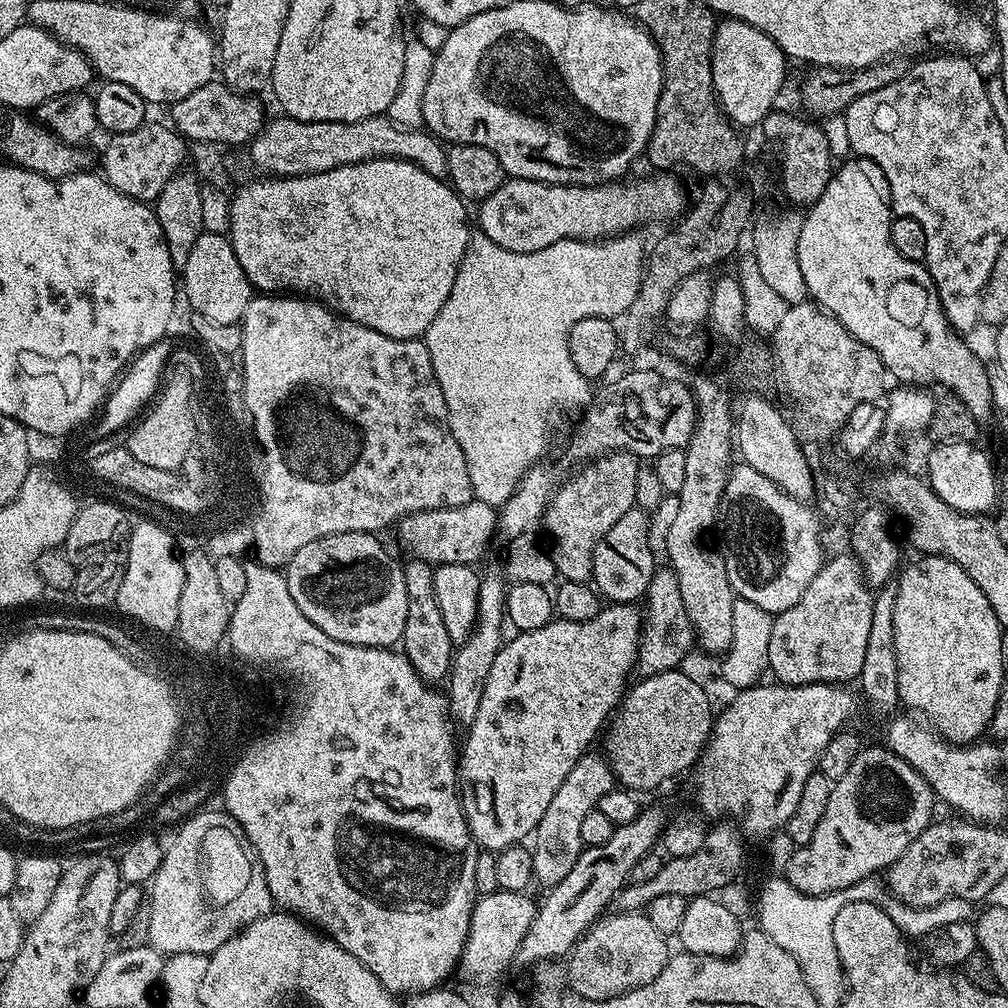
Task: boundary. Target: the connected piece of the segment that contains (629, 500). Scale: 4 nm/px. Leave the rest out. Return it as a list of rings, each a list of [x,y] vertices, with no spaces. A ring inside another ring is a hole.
[[[609,451],[606,456],[585,463],[573,480],[551,493],[542,528],[552,539],[550,551],[560,580],[583,584],[591,581],[596,547],[606,538],[610,526],[636,503],[634,485],[640,467],[641,461],[632,453]]]

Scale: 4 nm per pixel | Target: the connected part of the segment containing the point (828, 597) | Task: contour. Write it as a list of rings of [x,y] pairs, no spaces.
[[[851,554],[825,559],[814,582],[806,586],[806,594],[790,606],[790,610],[775,613],[770,630],[770,658],[768,667],[771,675],[782,684],[839,684],[855,681],[866,658],[866,641],[870,634],[870,614],[874,592],[864,580],[860,561]]]

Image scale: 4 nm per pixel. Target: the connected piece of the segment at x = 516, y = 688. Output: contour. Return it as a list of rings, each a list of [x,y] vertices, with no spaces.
[[[635,603],[613,604],[601,607],[597,616],[590,622],[570,622],[554,618],[546,626],[529,632],[516,632],[507,642],[500,645],[498,658],[490,666],[490,674],[486,678],[486,686],[482,686],[482,703],[478,705],[478,714],[474,714],[472,723],[467,725],[468,741],[463,741],[462,751],[458,756],[458,791],[460,805],[468,823],[470,834],[475,838],[481,849],[493,854],[499,854],[505,848],[519,845],[533,835],[536,827],[542,822],[542,814],[546,814],[546,806],[558,794],[558,786],[566,782],[566,774],[574,770],[580,757],[593,747],[592,739],[601,735],[602,729],[609,723],[610,717],[619,709],[626,689],[629,687],[628,675],[637,667],[636,655],[640,653],[640,630],[642,627],[642,612]]]

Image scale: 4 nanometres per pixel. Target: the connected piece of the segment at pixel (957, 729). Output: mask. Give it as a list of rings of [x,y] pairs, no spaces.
[[[941,556],[919,557],[917,564],[899,573],[894,602],[894,650],[898,650],[898,694],[905,709],[917,708],[919,715],[943,740],[967,746],[988,732],[1002,690],[1002,638],[1005,633],[986,602],[986,594],[974,586],[970,574]]]

